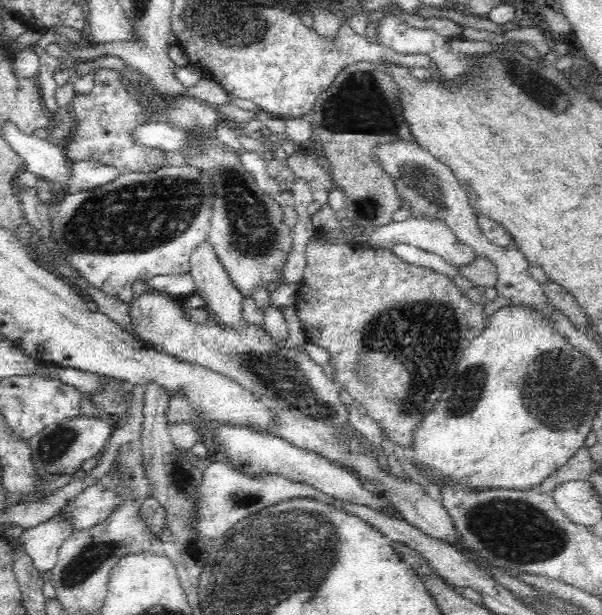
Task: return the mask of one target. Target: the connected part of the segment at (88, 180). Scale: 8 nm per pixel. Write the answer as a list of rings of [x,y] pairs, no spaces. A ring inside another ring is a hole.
[[[84,158],[72,162],[73,179],[69,188],[63,193],[72,193],[81,190],[100,189],[101,186],[115,181],[121,175],[115,166],[108,166],[100,162],[94,162]]]

